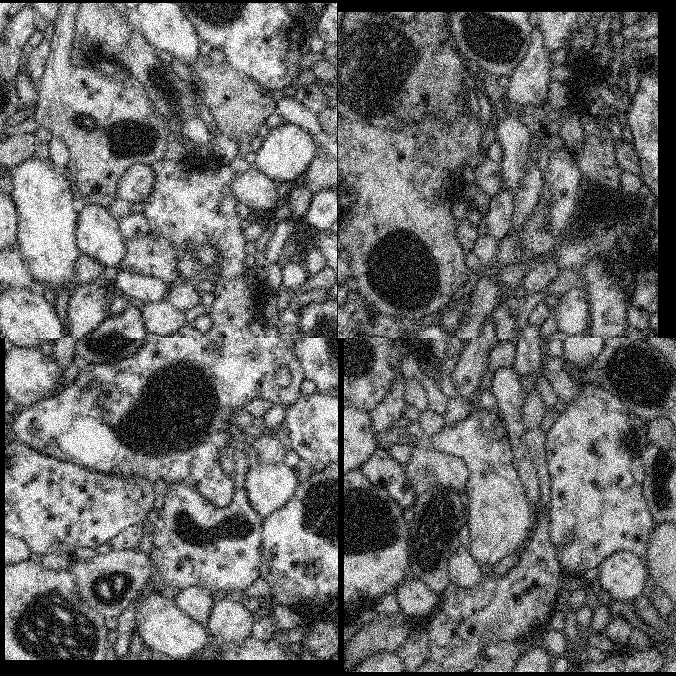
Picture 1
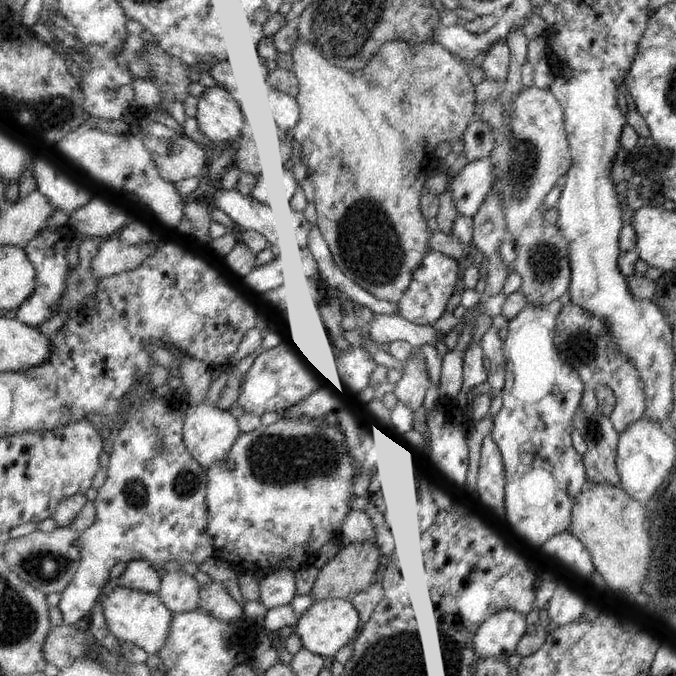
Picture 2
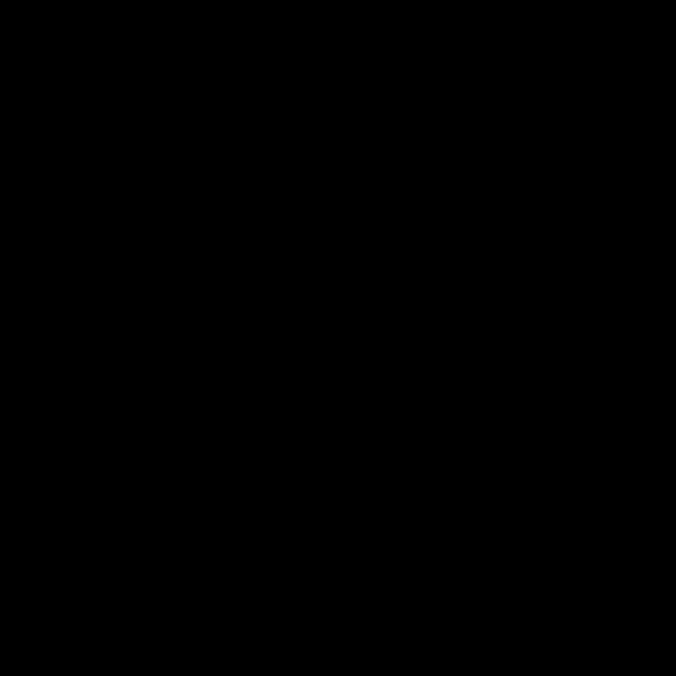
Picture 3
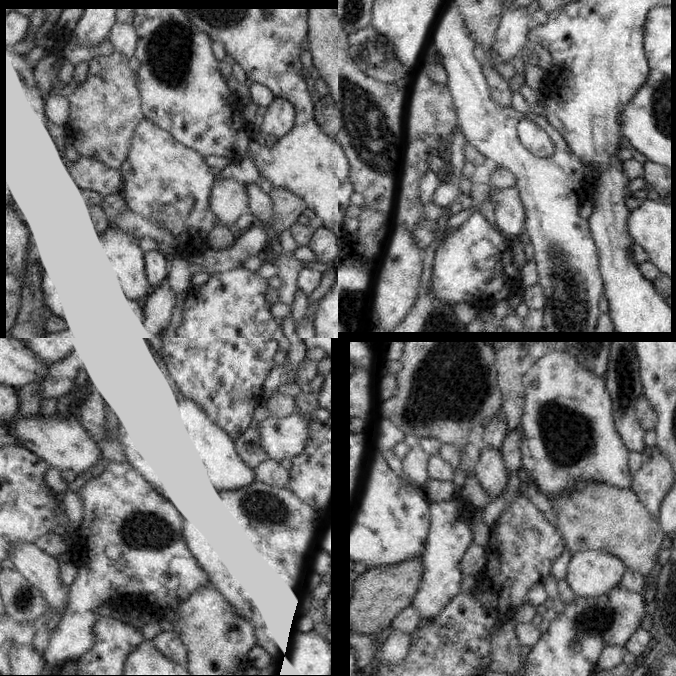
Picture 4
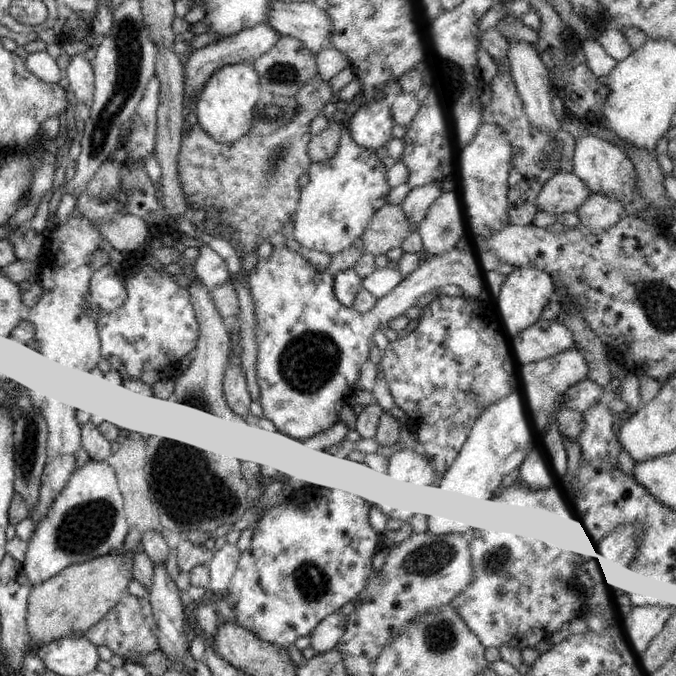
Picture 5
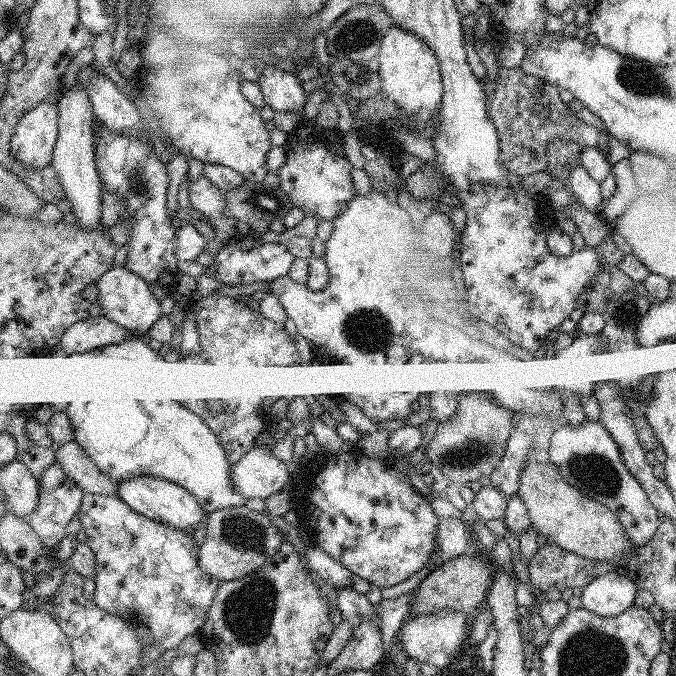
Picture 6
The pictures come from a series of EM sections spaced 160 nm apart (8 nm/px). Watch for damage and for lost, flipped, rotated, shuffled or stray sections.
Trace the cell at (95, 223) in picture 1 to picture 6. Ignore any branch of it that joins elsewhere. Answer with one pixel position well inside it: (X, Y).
(125, 298)

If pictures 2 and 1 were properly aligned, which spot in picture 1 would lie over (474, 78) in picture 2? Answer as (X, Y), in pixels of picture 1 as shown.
(486, 133)

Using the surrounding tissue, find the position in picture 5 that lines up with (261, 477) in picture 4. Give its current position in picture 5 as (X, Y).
(402, 537)

